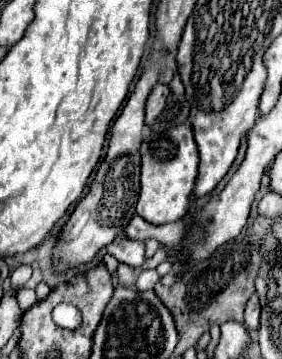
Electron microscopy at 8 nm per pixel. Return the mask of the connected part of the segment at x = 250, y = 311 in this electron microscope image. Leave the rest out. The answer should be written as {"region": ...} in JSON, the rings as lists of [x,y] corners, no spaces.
{"region":[[[252,295],[252,299],[246,305],[244,311],[244,323],[248,329],[258,329],[260,323],[260,303],[258,303],[258,295]]]}

